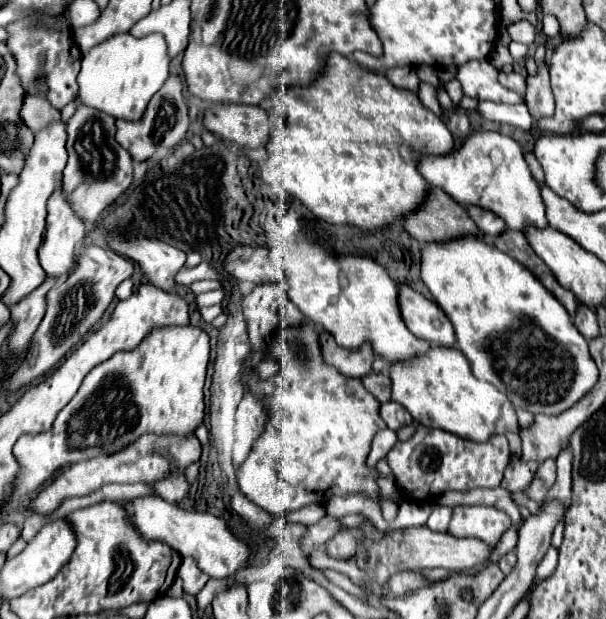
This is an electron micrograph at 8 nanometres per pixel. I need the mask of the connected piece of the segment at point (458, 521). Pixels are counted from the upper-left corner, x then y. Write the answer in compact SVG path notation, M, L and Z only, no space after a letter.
M455 506L453 508L453 520L449 524L449 532L453 536L475 536L475 538L481 538L485 540L487 544L497 544L501 534L511 526L511 518L503 512L503 510L497 510L493 506Z

